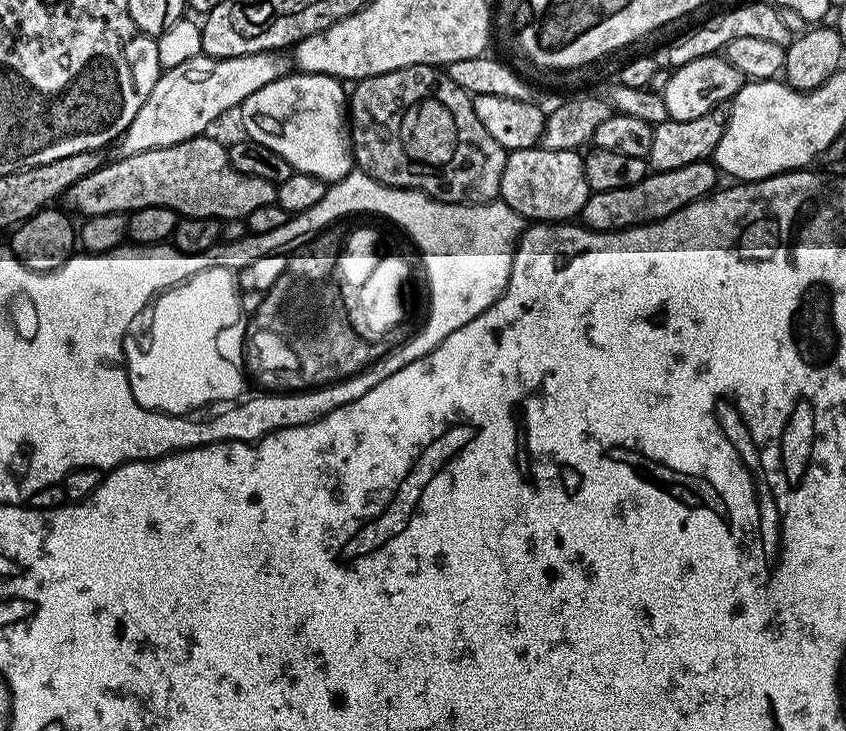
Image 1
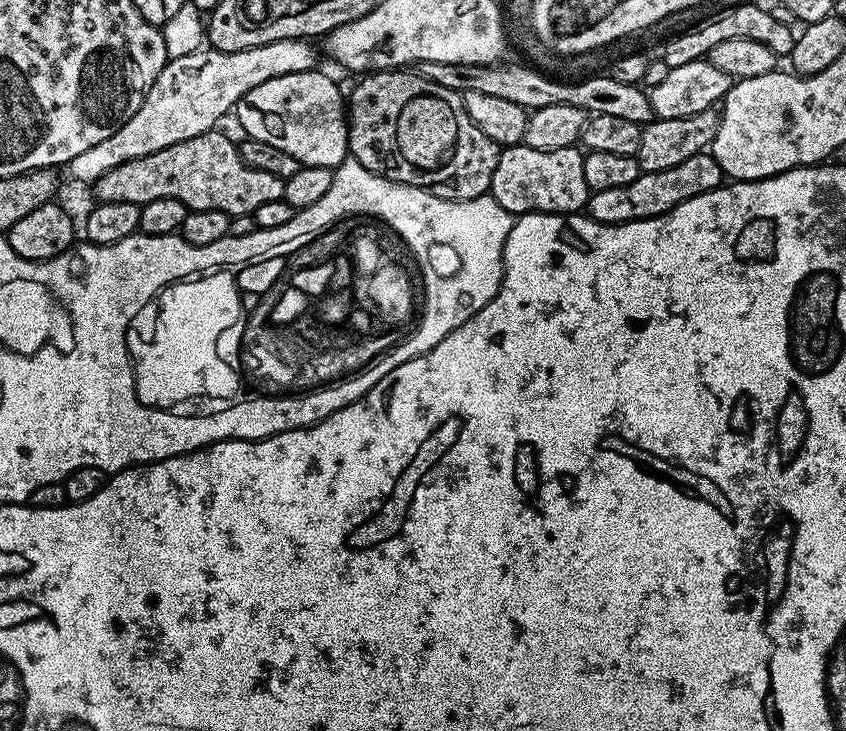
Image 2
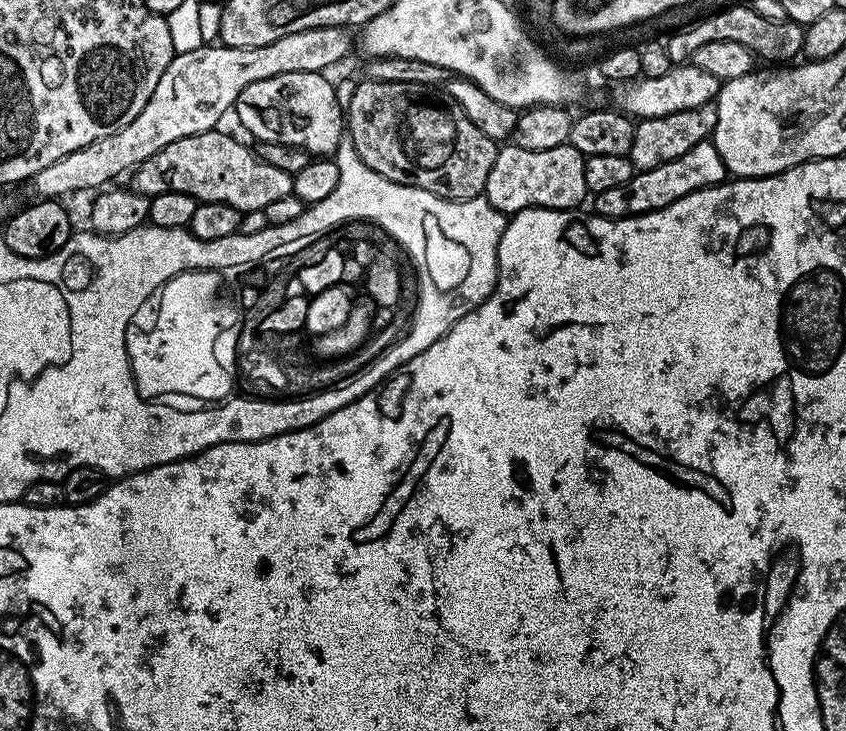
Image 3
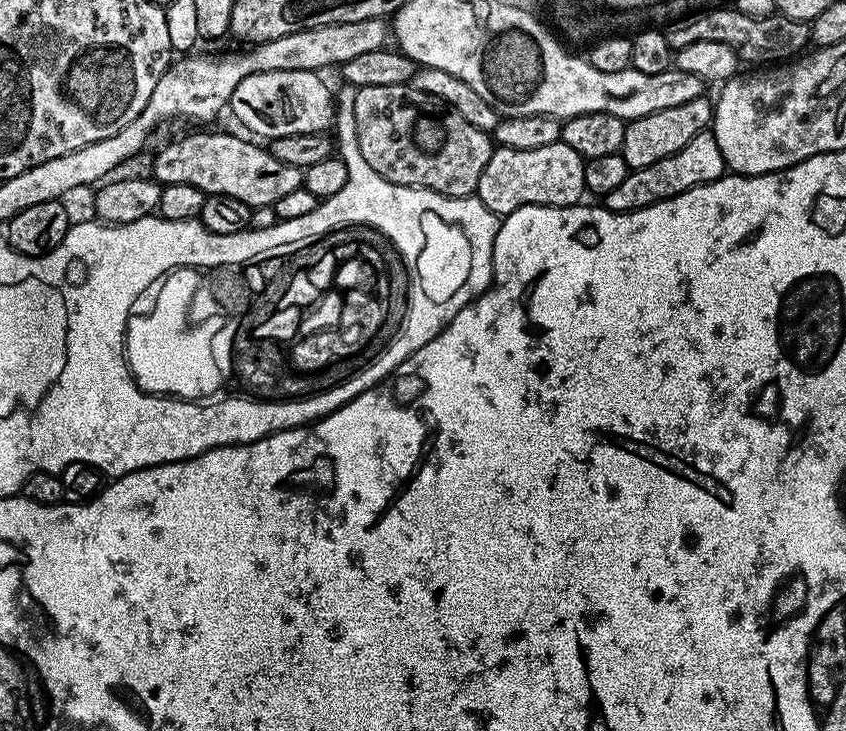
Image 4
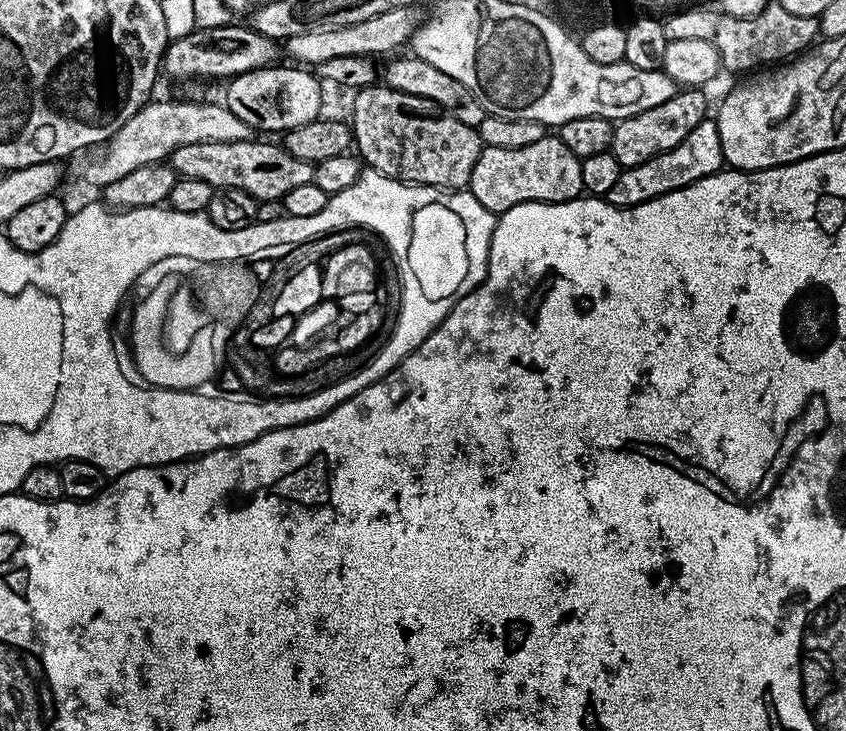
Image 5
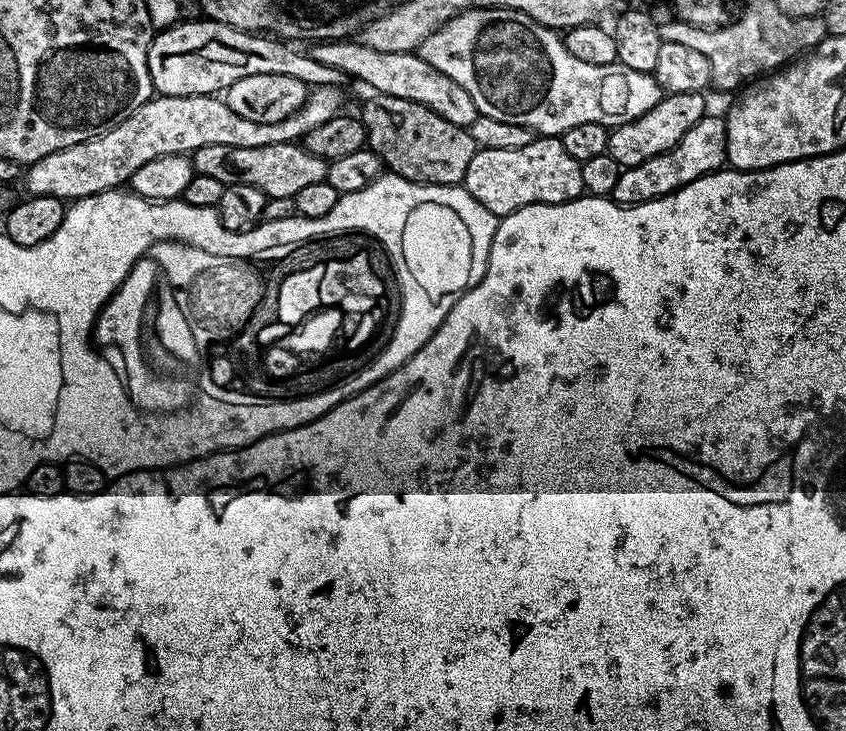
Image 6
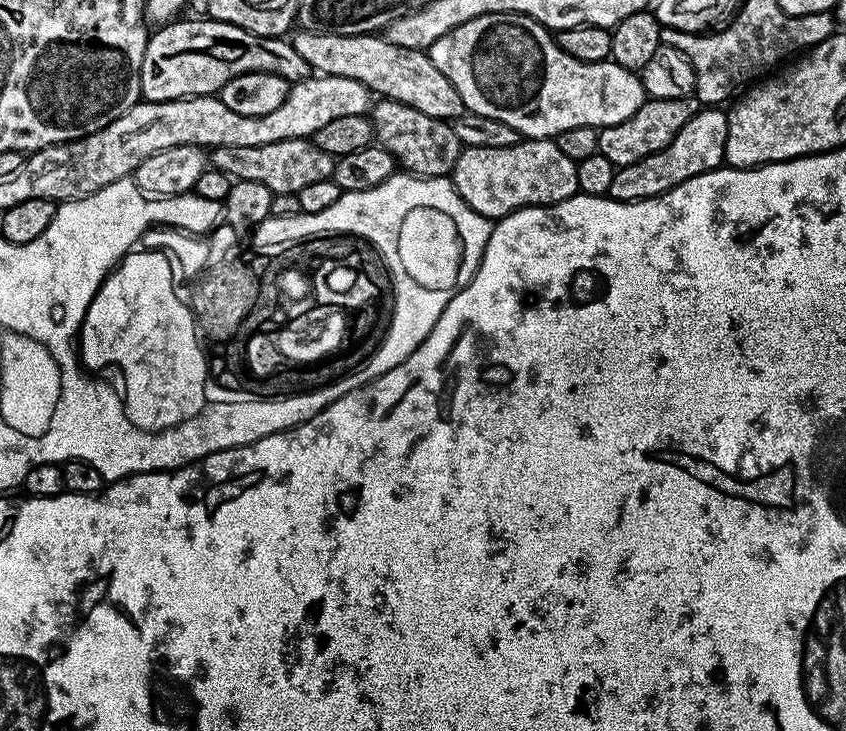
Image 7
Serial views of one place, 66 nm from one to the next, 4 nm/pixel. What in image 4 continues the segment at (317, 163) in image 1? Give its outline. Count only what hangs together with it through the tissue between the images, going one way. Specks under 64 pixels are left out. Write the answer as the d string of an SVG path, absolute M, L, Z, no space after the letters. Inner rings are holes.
M306 70L255 72L238 82L238 90L234 90L230 101L230 112L253 132L253 137L273 140L298 134L327 133L332 124L332 92L324 85L322 77L320 72Z

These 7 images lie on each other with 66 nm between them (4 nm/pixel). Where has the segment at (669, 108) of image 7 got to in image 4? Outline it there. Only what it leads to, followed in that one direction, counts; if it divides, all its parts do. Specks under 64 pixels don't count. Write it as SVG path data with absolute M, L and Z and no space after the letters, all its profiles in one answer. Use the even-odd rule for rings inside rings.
M707 95L693 98L691 102L682 102L682 106L670 106L670 110L658 110L654 114L646 114L637 120L626 123L626 138L622 138L620 155L628 163L629 169L654 166L654 162L662 162L662 158L670 158L670 154L678 154L686 142L698 138L698 134L709 131L714 115L714 104Z

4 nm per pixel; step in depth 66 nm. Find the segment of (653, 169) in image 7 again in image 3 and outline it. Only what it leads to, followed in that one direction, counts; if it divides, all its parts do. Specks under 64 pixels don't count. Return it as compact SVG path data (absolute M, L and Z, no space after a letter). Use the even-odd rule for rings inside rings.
M711 139L698 142L691 150L686 150L682 158L674 158L670 162L662 162L662 166L654 166L654 170L636 171L623 186L613 186L611 190L595 193L595 215L605 216L611 220L621 220L627 216L641 216L654 210L662 210L678 198L686 198L686 194L694 194L703 188L712 188L716 184L725 183L729 175L728 167L722 162L722 154L718 154L716 145Z

